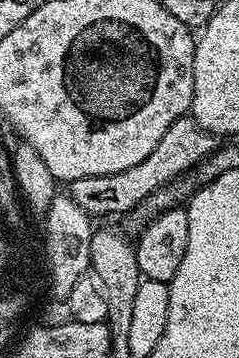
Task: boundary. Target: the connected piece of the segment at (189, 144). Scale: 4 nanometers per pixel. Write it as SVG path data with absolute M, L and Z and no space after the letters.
M184 117L169 125L165 137L157 141L157 149L153 149L153 153L149 153L149 157L145 157L141 165L133 165L133 169L125 169L121 173L72 179L69 183L69 193L73 201L77 201L77 205L81 205L81 209L85 209L92 217L123 215L126 211L128 214L140 207L160 187L166 187L175 179L186 176L210 155L215 154L216 150L216 136L203 130L194 119Z

